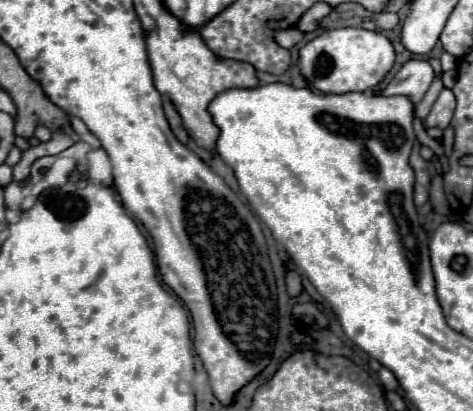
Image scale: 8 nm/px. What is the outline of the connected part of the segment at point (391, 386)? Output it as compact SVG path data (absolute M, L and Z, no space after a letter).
M382 367L382 369L378 371L378 377L380 377L382 385L384 385L388 391L396 391L396 389L398 389L398 379L394 377L394 373L392 373L390 369Z

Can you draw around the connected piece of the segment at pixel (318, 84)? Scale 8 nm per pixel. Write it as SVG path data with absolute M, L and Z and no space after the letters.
M362 27L328 29L300 49L300 71L308 85L322 93L368 91L388 75L394 59L394 47L390 39L384 37L380 31L370 31Z

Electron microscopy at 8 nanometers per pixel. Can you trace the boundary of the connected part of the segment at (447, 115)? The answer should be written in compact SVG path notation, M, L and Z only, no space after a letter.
M442 89L442 93L438 95L436 103L432 105L430 115L426 117L424 125L426 127L438 127L438 129L446 129L450 125L450 119L454 115L454 107L456 107L456 97L450 89Z

